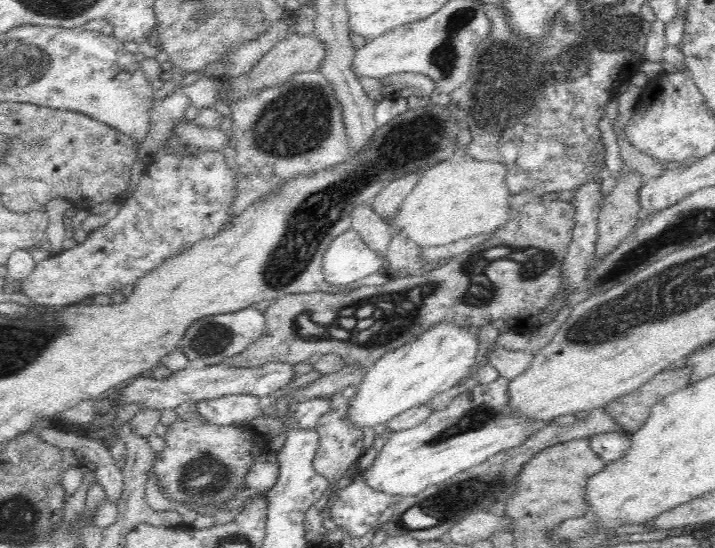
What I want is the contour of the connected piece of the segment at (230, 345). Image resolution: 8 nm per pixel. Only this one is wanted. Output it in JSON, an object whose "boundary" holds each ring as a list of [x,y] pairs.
{"boundary":[[[255,306],[200,318],[186,330],[177,350],[183,352],[190,361],[202,360],[206,366],[218,365],[225,359],[241,354],[252,342],[258,340],[264,334],[265,324],[263,312]]]}

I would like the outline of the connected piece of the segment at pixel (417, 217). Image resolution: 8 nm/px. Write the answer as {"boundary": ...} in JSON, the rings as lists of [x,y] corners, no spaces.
{"boundary":[[[470,158],[451,159],[432,165],[430,170],[420,178],[412,194],[406,196],[399,204],[398,216],[392,222],[405,236],[421,248],[430,246],[446,246],[463,238],[477,234],[494,232],[502,228],[510,220],[510,203],[508,198],[512,192],[507,187],[507,166],[498,162],[477,161]]]}

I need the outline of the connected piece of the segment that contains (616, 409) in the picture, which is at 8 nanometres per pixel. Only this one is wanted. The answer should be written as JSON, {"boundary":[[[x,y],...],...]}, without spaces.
{"boundary":[[[681,364],[659,372],[630,394],[608,401],[603,409],[621,426],[621,431],[631,435],[648,418],[650,409],[665,396],[689,384],[692,369]]]}

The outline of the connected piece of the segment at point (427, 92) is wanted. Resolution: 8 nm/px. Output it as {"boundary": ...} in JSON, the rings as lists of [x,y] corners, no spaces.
{"boundary":[[[400,72],[394,75],[386,76],[381,79],[382,92],[375,100],[376,105],[382,103],[385,99],[408,96],[432,96],[436,92],[436,85],[432,79],[422,74]]]}

